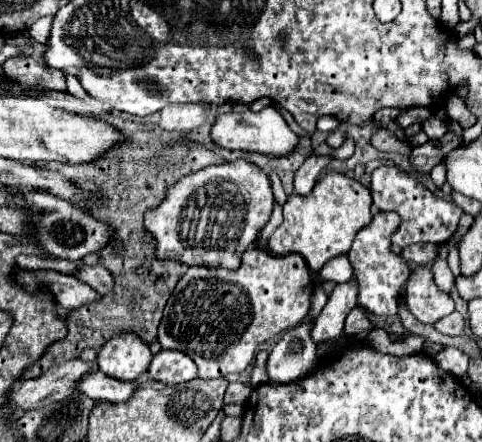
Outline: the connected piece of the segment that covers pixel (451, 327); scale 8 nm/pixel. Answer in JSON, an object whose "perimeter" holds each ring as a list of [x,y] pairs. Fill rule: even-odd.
{"perimeter":[[[453,311],[451,315],[439,319],[439,321],[435,323],[435,329],[441,331],[444,335],[458,336],[459,333],[463,332],[463,325],[465,325],[465,319],[461,317],[461,313]]]}

